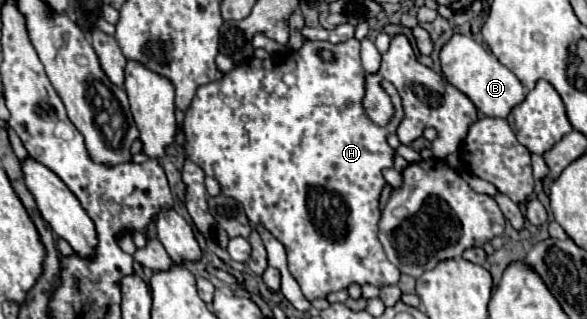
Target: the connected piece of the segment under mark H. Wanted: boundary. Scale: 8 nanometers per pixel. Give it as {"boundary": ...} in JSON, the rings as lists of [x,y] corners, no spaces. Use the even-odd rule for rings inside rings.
{"boundary":[[[356,38],[346,40],[342,44],[330,44],[330,42],[310,42],[304,40],[302,50],[298,52],[284,52],[284,54],[276,54],[270,56],[268,60],[260,60],[260,58],[252,58],[236,68],[232,68],[230,72],[226,72],[220,80],[208,82],[204,86],[200,86],[186,110],[186,118],[184,118],[184,134],[186,134],[186,156],[198,164],[206,176],[212,176],[220,182],[222,186],[222,194],[238,200],[244,210],[248,220],[252,222],[252,226],[256,224],[264,224],[286,248],[288,254],[288,270],[290,274],[296,278],[298,286],[302,288],[302,294],[306,296],[306,300],[316,300],[316,298],[326,298],[330,292],[338,292],[348,288],[350,284],[374,284],[374,286],[384,286],[384,284],[396,284],[400,278],[400,270],[386,258],[382,244],[378,240],[378,220],[380,220],[380,208],[378,208],[378,200],[380,200],[380,192],[384,188],[384,178],[382,178],[382,170],[384,168],[392,168],[392,158],[394,158],[394,150],[388,146],[386,142],[386,134],[388,132],[396,132],[396,126],[402,122],[404,118],[404,110],[400,104],[400,96],[396,92],[396,88],[386,82],[386,92],[392,98],[394,104],[394,116],[392,122],[388,122],[386,126],[378,126],[374,124],[364,106],[362,106],[362,98],[366,94],[366,74],[364,68],[360,64],[360,42]],[[320,50],[332,50],[336,54],[336,62],[324,62],[320,58]]]}

